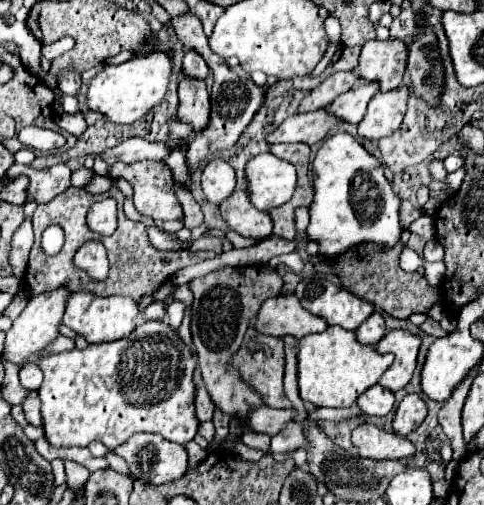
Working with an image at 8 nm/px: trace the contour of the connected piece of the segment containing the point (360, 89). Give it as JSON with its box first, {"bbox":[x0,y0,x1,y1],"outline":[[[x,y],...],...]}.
{"bbox":[327,83,379,123],"outline":[[[357,83],[351,91],[343,93],[341,97],[337,97],[327,111],[337,115],[343,121],[349,123],[359,123],[365,115],[367,103],[371,101],[371,97],[379,91],[379,83]]]}

